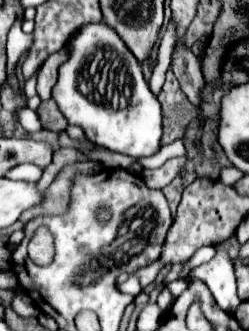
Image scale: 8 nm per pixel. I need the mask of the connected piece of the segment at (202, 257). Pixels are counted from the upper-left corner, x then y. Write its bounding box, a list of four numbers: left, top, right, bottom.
[178,246,216,280]

